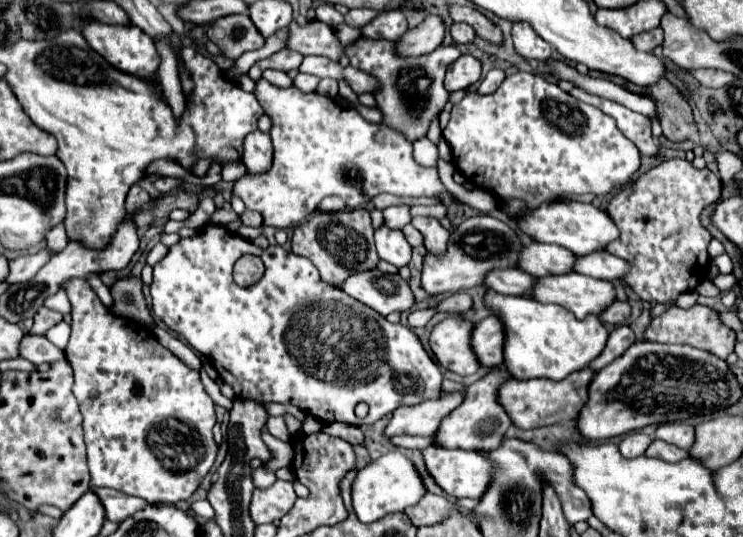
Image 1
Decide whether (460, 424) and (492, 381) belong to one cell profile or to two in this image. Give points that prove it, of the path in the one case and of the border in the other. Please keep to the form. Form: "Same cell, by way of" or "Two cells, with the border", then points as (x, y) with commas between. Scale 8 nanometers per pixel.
Same cell, by way of (484, 407)

